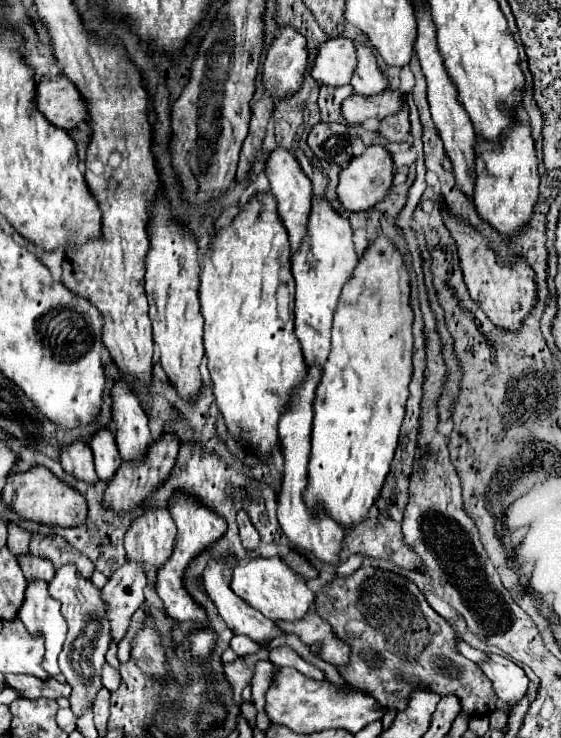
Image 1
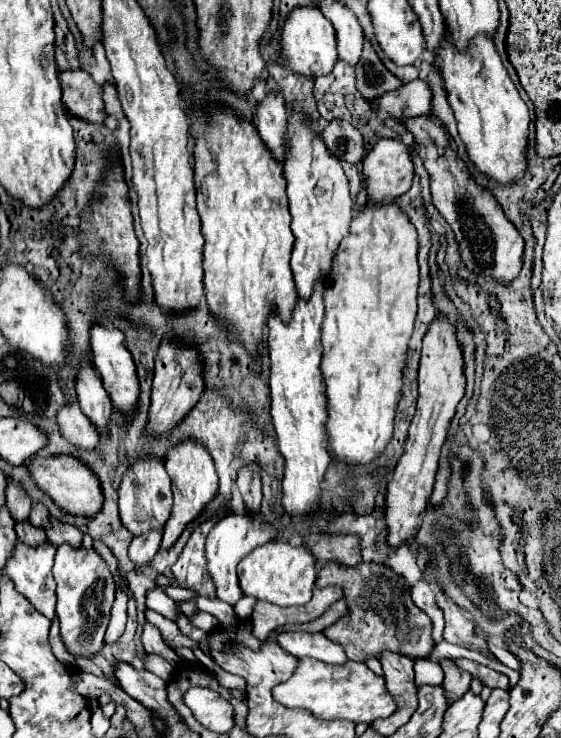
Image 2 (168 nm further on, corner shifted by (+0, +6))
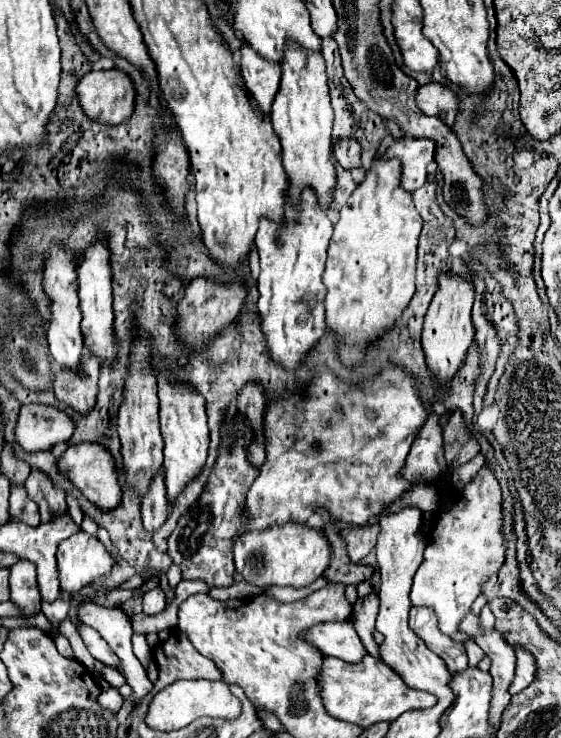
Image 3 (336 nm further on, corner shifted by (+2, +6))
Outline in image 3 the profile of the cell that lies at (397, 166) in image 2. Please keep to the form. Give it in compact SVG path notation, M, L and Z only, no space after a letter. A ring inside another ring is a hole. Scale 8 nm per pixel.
M405 136L395 140L381 158L399 158L401 160L401 188L405 192L413 192L425 184L427 164L433 160L435 144L425 138Z

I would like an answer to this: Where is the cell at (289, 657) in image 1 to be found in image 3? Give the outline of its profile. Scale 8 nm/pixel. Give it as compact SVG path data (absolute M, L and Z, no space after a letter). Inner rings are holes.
M351 620L317 624L309 630L303 630L299 638L317 648L323 656L335 656L343 662L359 662L365 656L365 648Z

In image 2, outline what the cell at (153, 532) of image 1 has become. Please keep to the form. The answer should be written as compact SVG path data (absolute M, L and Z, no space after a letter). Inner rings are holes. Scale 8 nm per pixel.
M141 456L135 464L127 466L119 484L119 512L123 524L133 536L139 536L147 530L161 530L165 526L171 514L171 478L167 476L161 458Z

